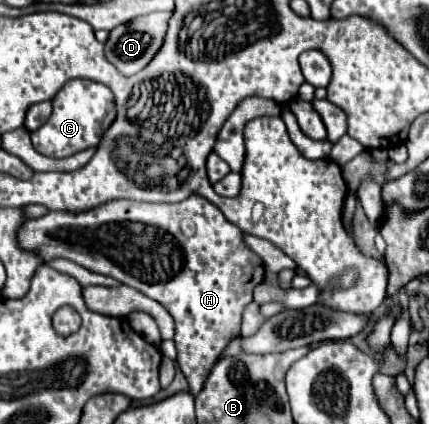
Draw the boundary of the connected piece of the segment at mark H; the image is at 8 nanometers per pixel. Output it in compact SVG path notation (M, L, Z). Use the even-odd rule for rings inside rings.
M191 195L179 203L141 203L131 199L113 199L101 203L87 211L51 211L41 219L29 219L19 229L21 247L35 251L43 261L65 257L75 261L89 271L103 273L119 279L123 285L135 287L147 297L159 301L175 319L175 345L177 345L177 363L187 377L189 393L197 395L209 373L209 367L217 361L221 351L229 341L239 333L241 313L247 303L253 301L253 289L263 281L265 267L263 261L245 247L241 229L225 219L225 215L205 197ZM139 223L143 223L143 235L139 241ZM157 233L169 237L171 247L161 251L157 247Z

